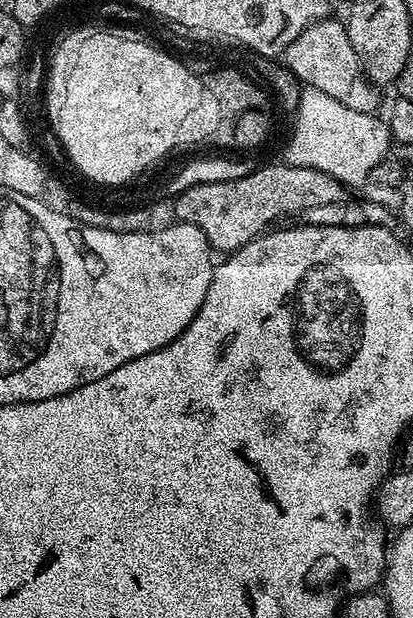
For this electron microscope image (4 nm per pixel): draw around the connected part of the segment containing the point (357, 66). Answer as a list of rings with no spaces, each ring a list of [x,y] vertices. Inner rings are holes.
[[[329,16],[307,26],[302,36],[285,48],[283,65],[307,89],[326,92],[326,96],[334,96],[338,104],[346,104],[346,108],[354,108],[354,112],[376,114],[380,106],[380,94],[376,91],[379,89],[364,73],[360,54],[354,44],[350,44],[347,25],[343,21],[335,22],[334,18]]]

